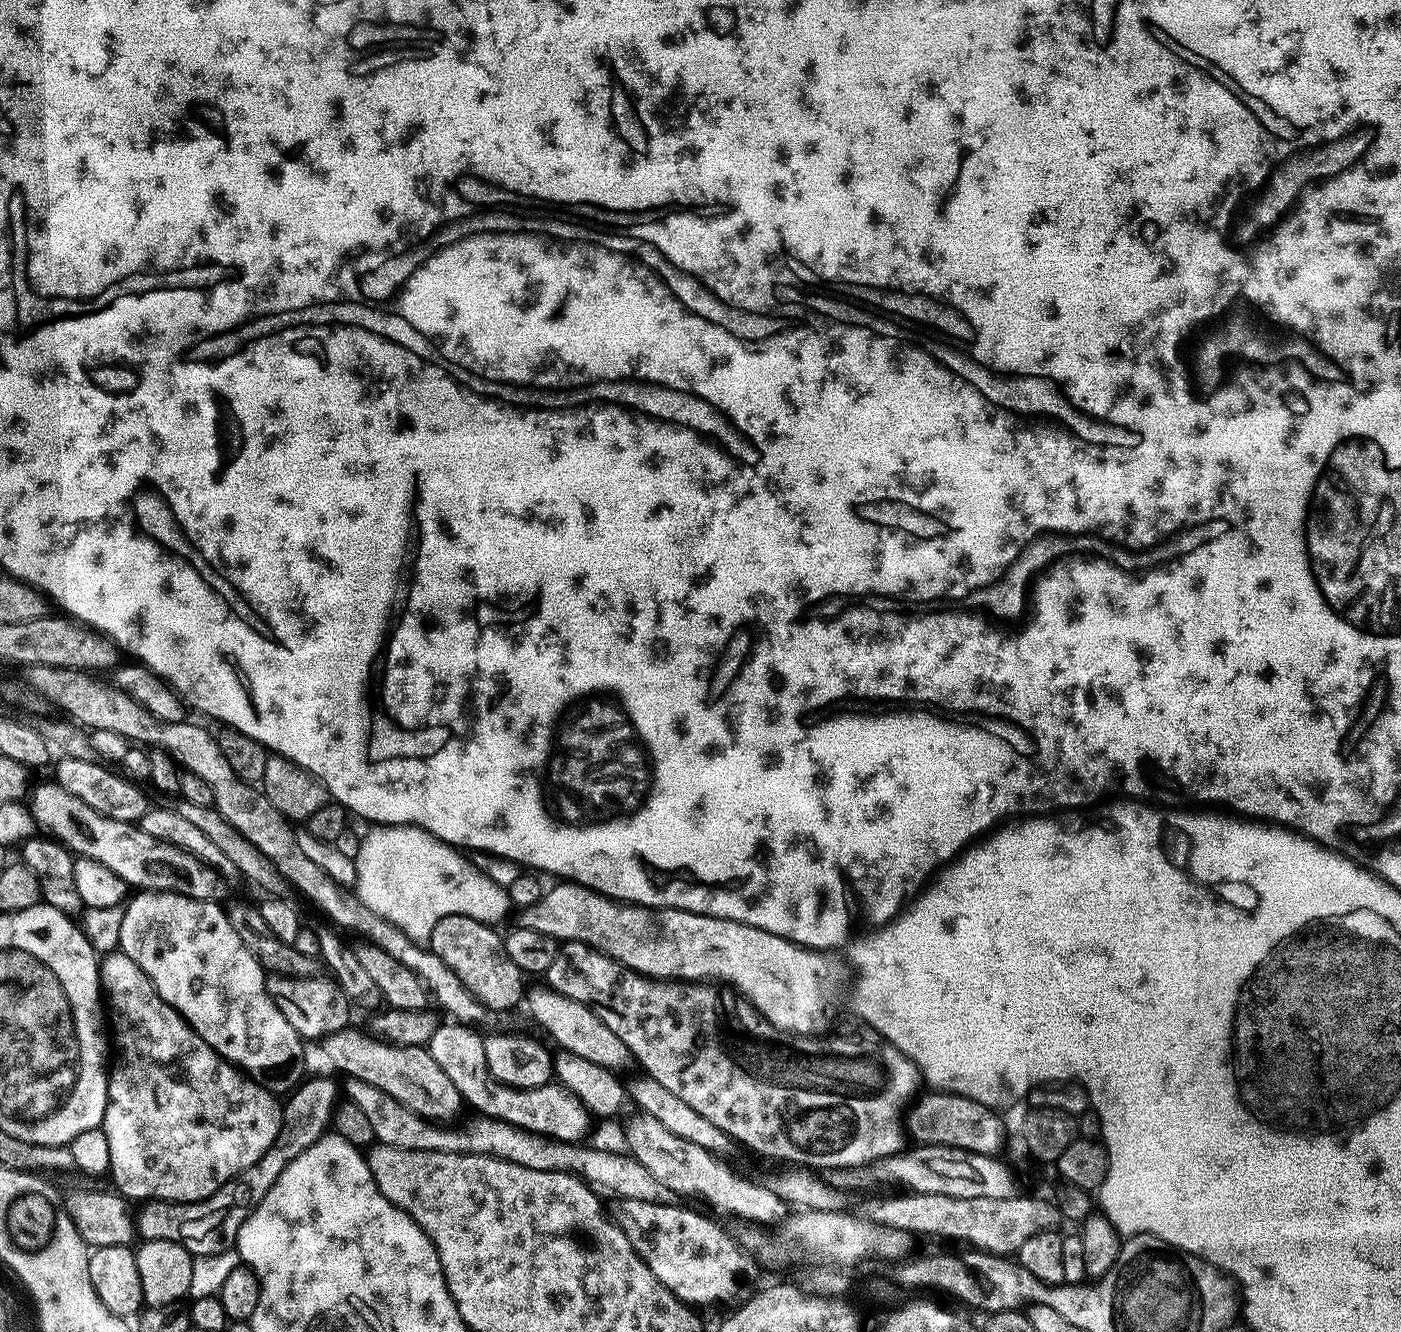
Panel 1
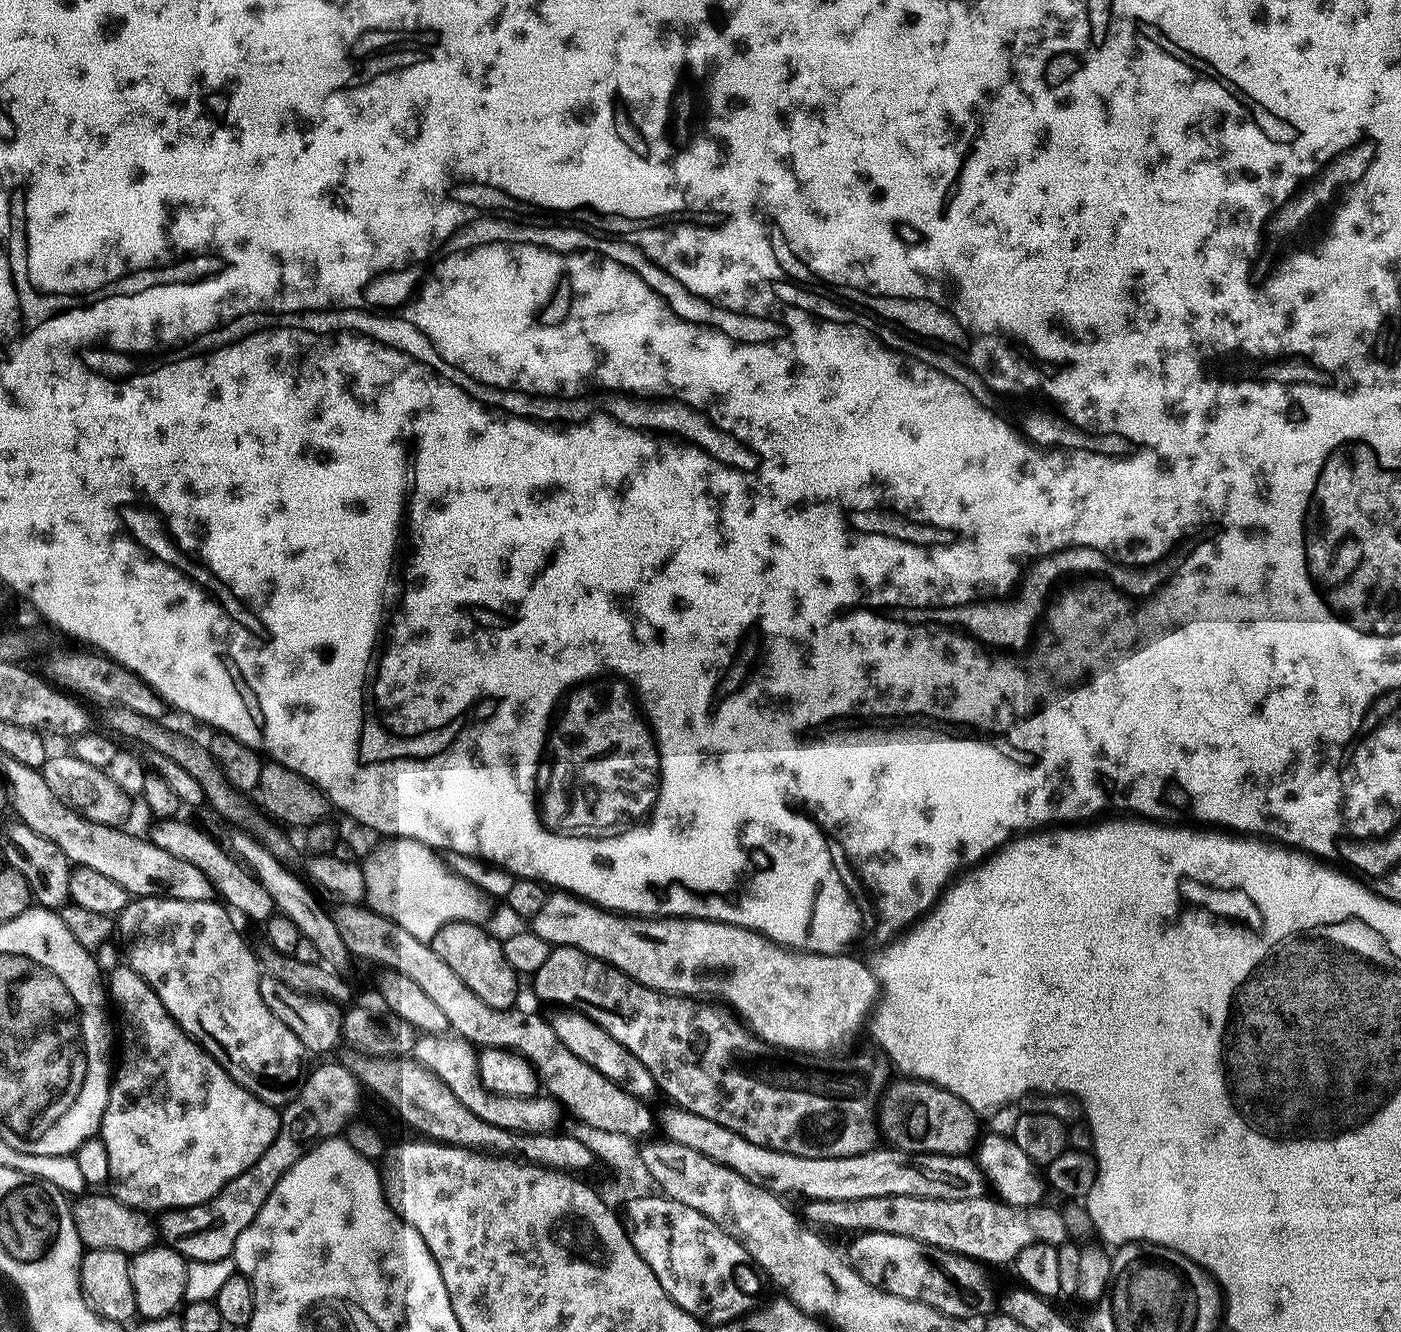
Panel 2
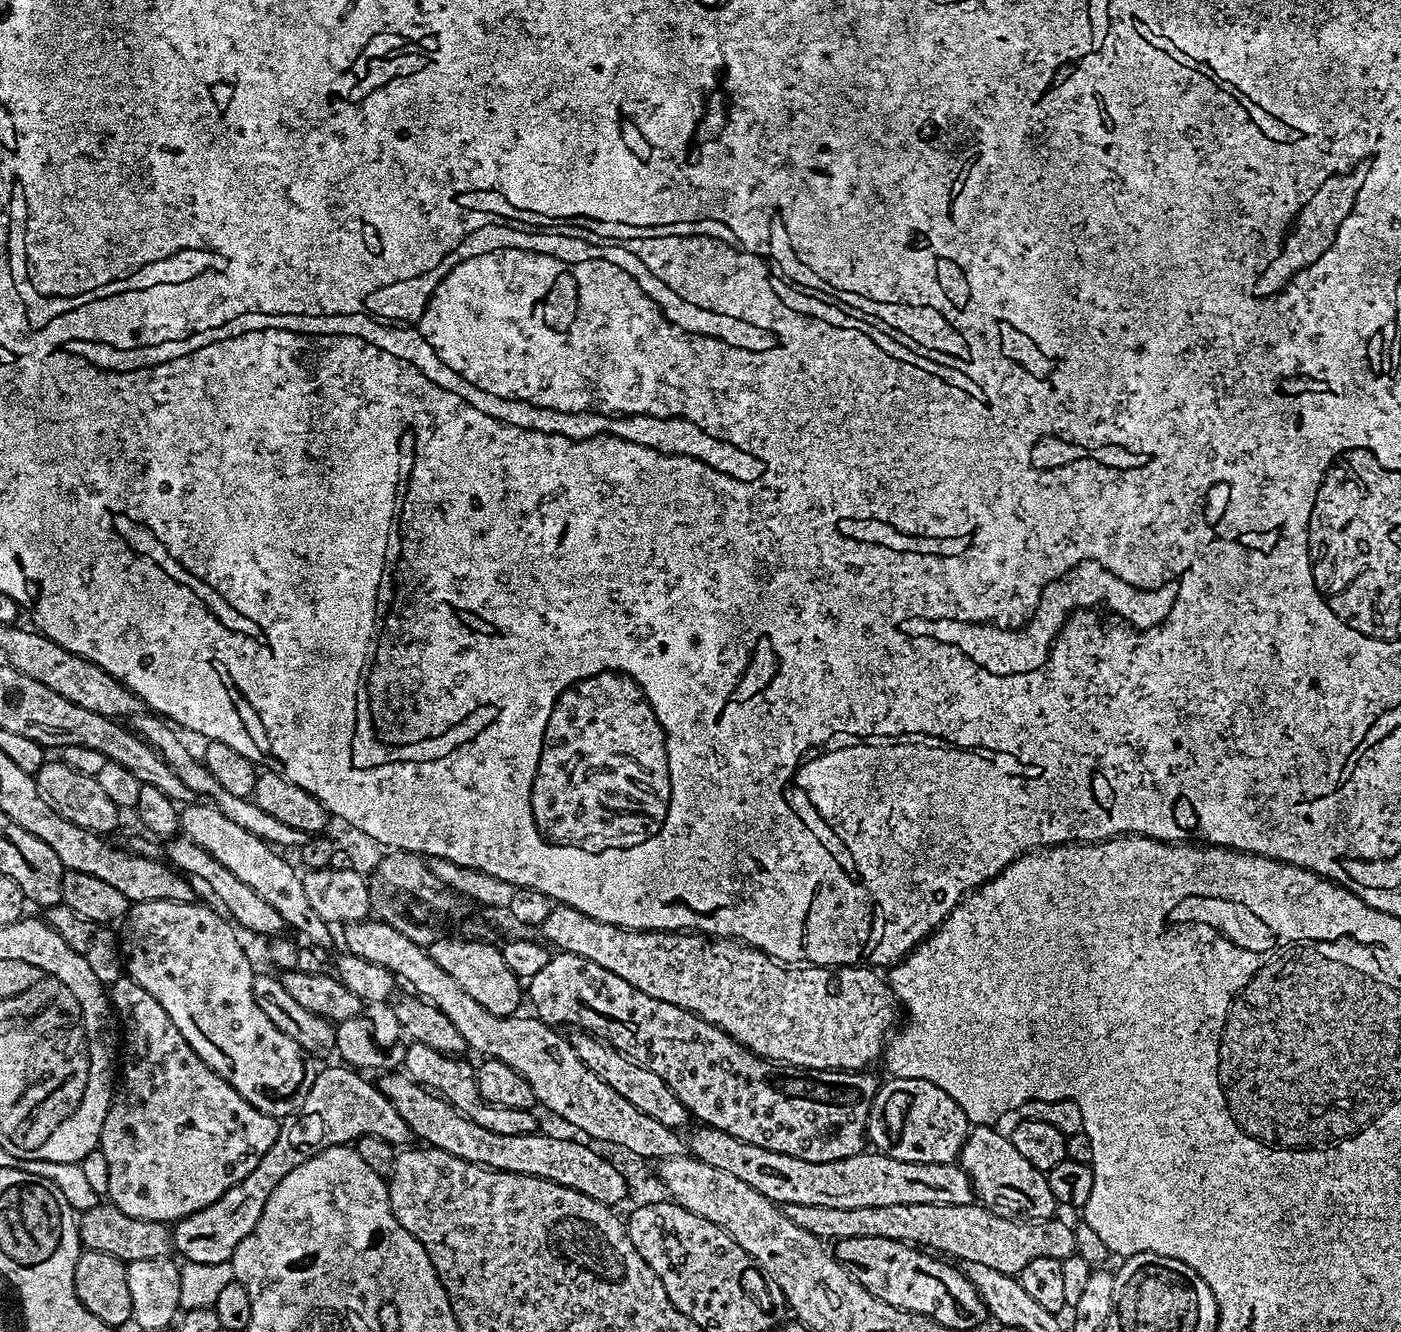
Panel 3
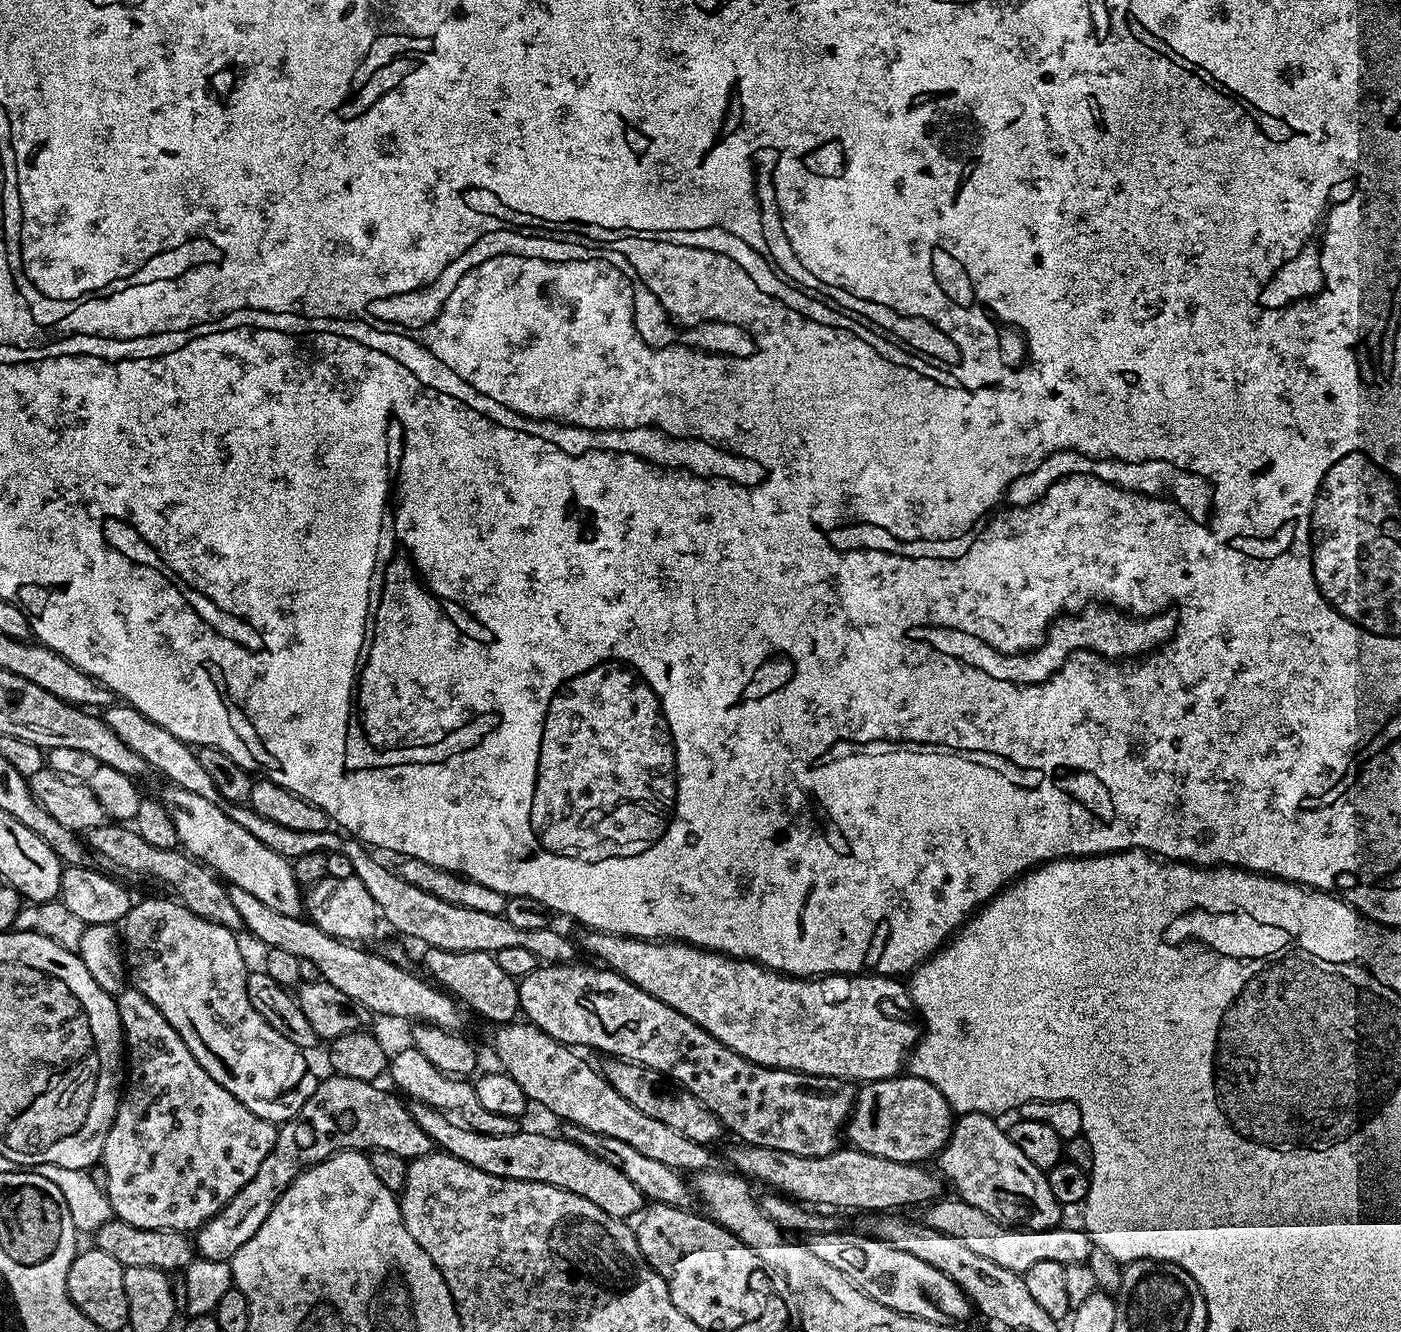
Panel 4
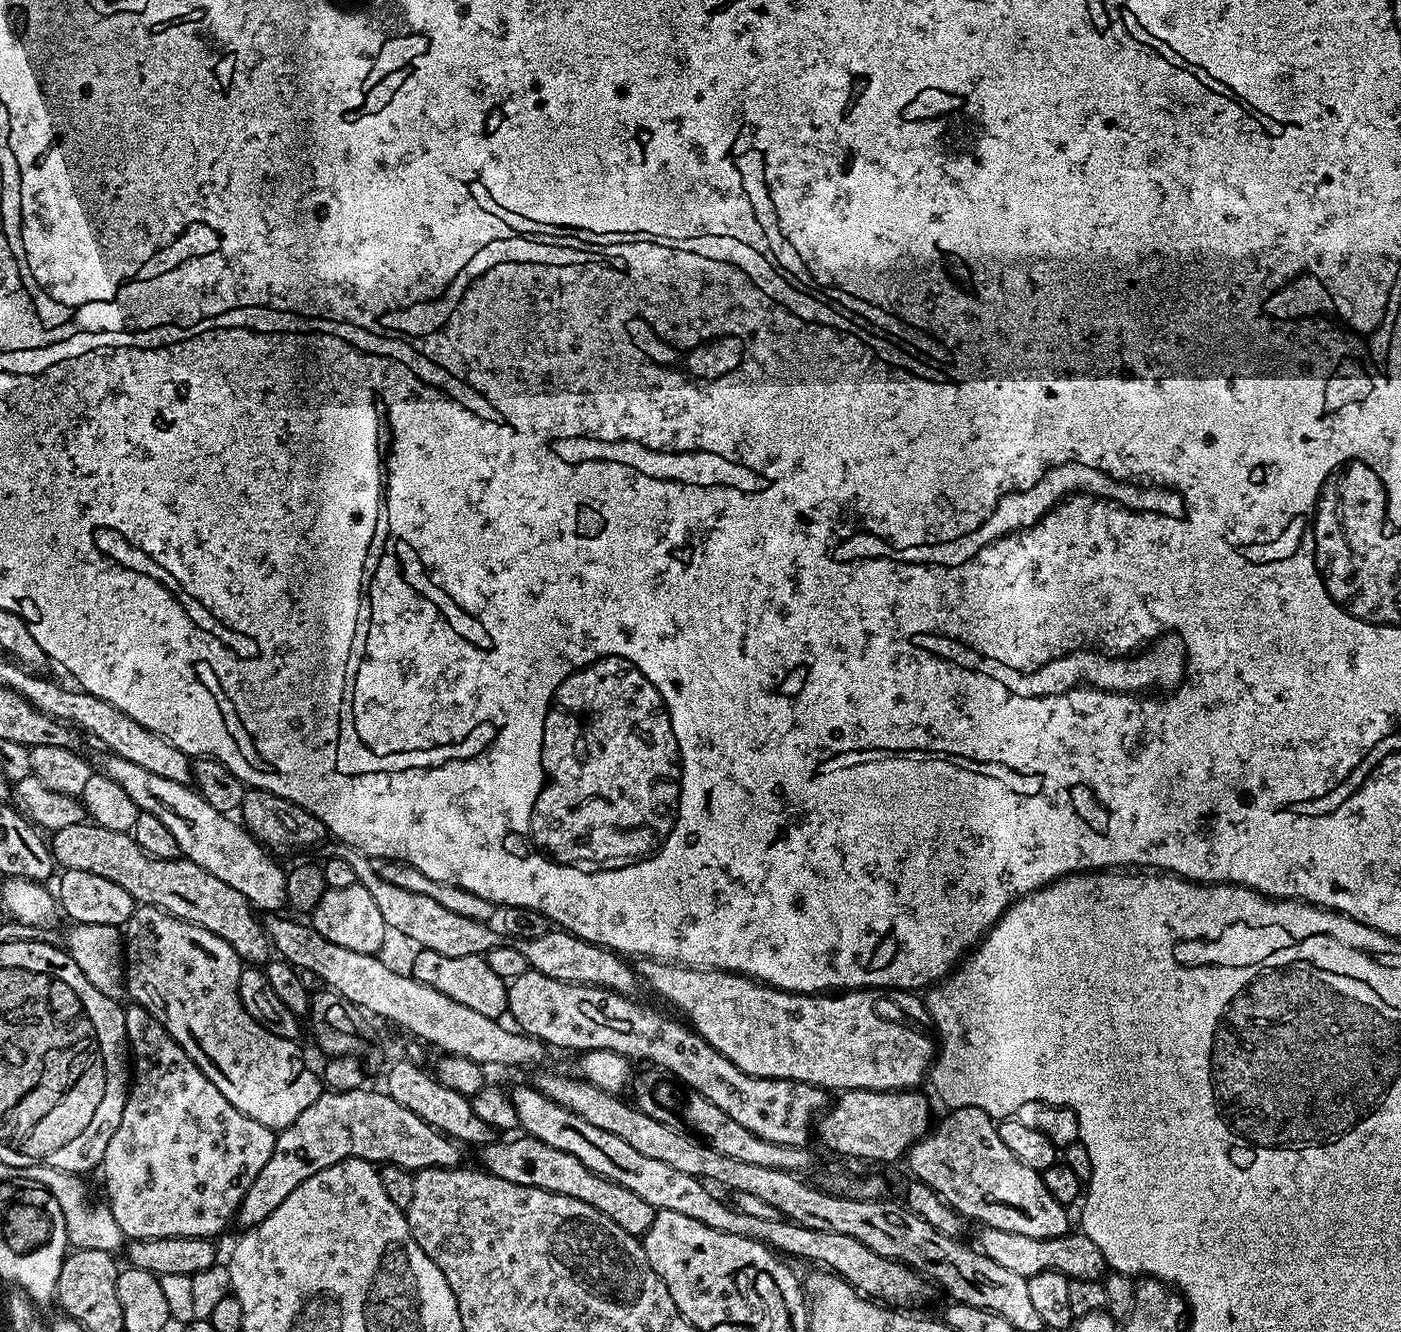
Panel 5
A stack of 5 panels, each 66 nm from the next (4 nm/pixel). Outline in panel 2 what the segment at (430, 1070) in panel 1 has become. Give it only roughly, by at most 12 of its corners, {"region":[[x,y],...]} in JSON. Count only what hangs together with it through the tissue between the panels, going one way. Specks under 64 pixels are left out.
{"region":[[348,1050],[357,1085],[421,1137],[458,1148],[498,1145],[415,1058]]}

